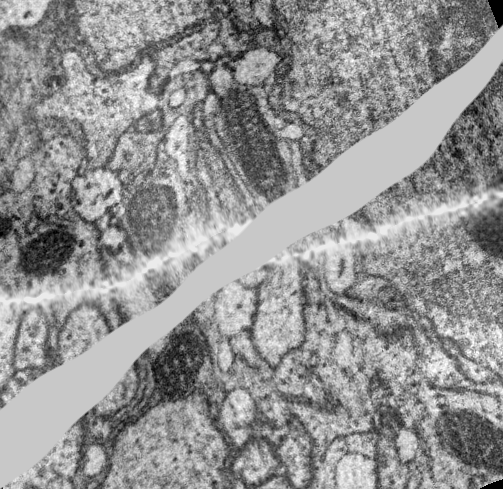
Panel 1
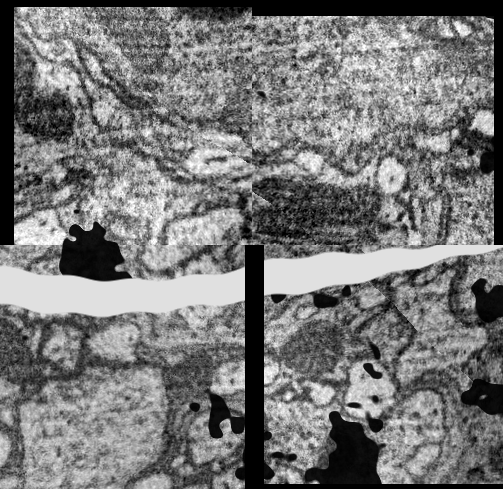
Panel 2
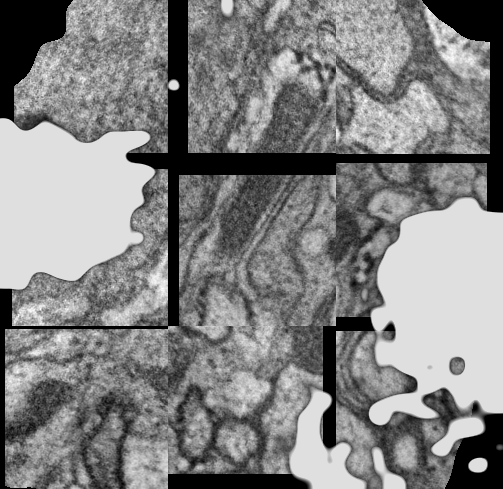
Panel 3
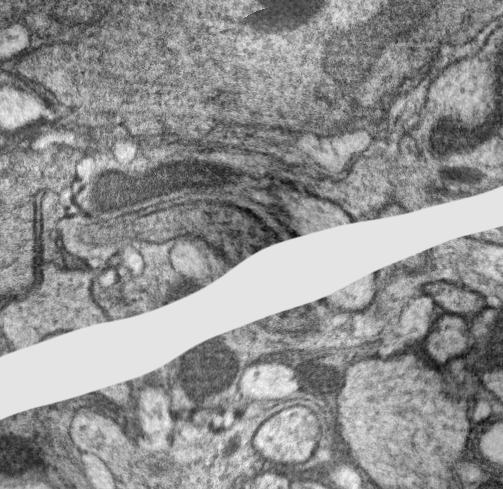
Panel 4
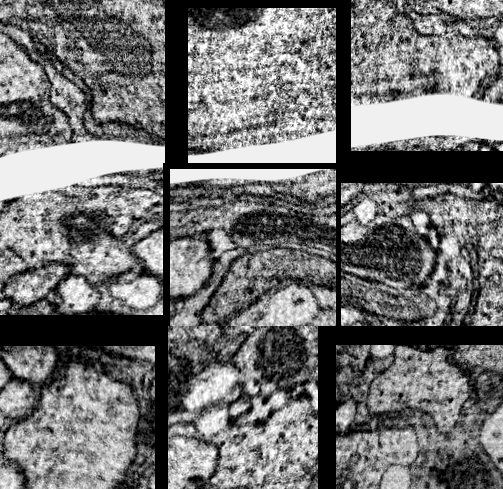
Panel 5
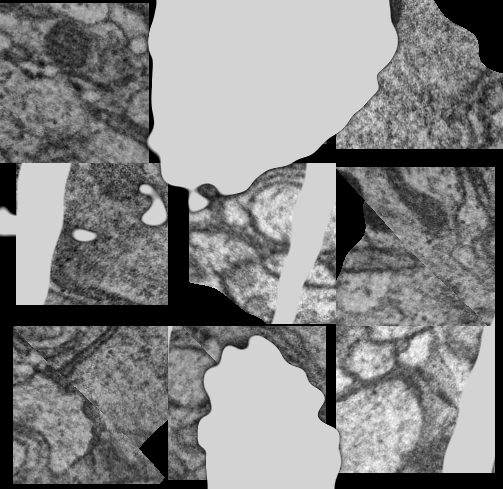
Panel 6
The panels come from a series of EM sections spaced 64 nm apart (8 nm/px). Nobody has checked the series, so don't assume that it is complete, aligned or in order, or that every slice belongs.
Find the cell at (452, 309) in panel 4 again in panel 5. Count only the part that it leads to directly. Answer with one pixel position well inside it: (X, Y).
(27, 289)

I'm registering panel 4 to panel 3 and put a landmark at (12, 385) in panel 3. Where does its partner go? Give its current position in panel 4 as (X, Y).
(454, 87)

